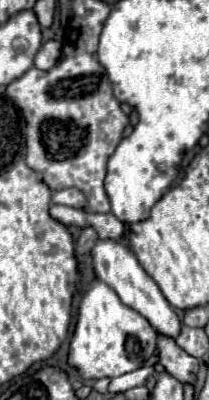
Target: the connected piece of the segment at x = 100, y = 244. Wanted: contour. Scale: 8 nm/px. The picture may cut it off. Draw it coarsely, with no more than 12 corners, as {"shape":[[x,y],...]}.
{"shape":[[97,239],[95,275],[157,333],[181,331],[173,307],[127,245]]}

